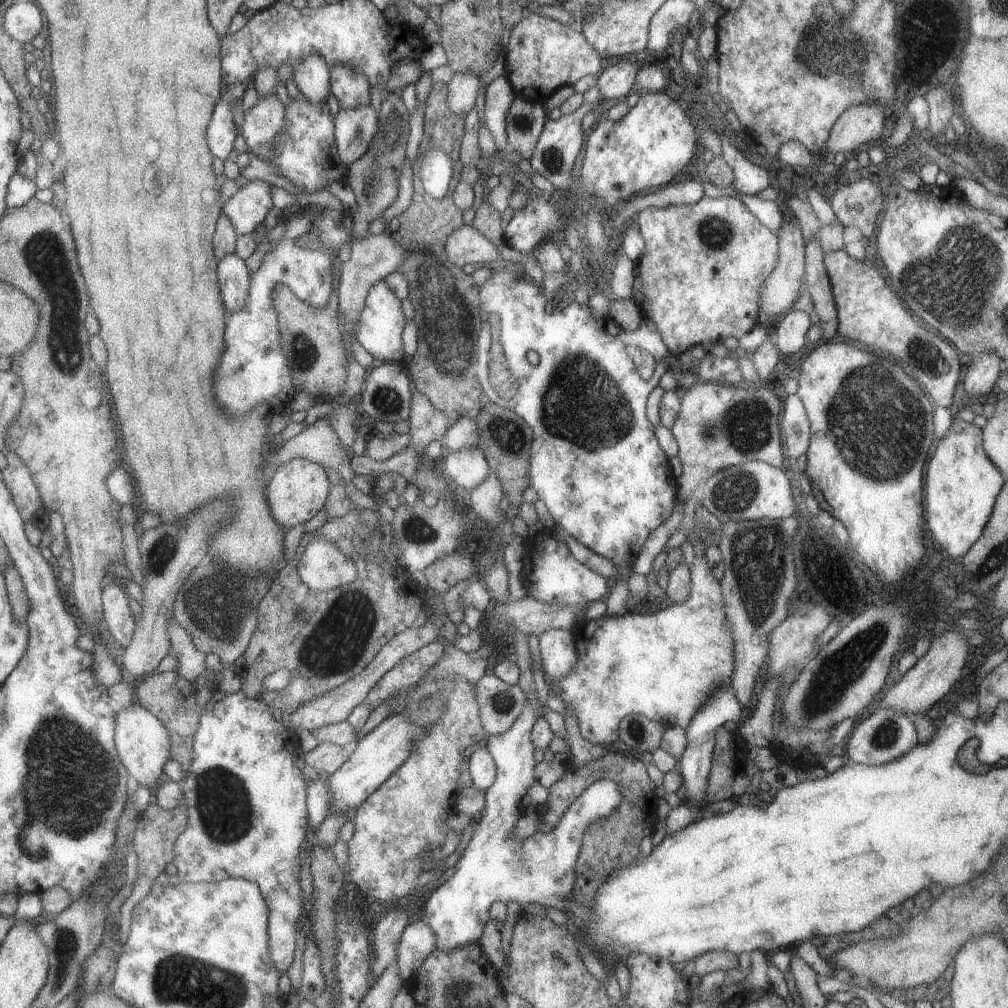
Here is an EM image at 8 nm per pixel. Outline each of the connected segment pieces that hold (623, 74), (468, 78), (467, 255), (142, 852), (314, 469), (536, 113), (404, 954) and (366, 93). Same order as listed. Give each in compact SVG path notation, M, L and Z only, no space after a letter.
M619 62L607 66L597 75L596 87L603 100L627 97L631 86L636 83L638 68L630 62Z
M455 73L449 82L449 104L454 113L477 111L476 100L480 89L477 75Z
M463 224L446 241L446 253L461 268L464 264L474 266L505 267L501 264L499 250L478 229Z
M183 802L175 810L164 809L157 803L149 805L147 810L140 814L140 824L136 830L136 836L133 840L133 849L135 850L138 863L139 874L149 879L159 878L164 874L167 864L171 864L175 860L175 845L177 839L185 832L188 827L189 807Z
M295 459L282 464L271 475L266 490L266 499L275 520L287 531L315 518L326 508L331 488L330 476L325 466L307 459Z
M517 96L509 107L505 118L506 137L509 150L528 159L543 130L546 118L543 104L531 102Z
M424 921L408 924L404 930L399 950L398 962L404 984L422 967L423 962L438 948L438 938L434 928Z
M337 63L330 69L333 94L343 109L366 107L371 99L371 83L367 75L355 72L344 64Z

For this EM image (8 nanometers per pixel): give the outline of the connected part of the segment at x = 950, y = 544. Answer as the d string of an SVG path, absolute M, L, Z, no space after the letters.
M955 418L925 472L924 526L949 556L963 556L981 536L1004 483L1000 470L982 447L982 429Z

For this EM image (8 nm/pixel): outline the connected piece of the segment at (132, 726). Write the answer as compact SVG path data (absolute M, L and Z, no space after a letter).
M141 703L119 710L116 747L122 756L123 764L126 764L131 774L132 781L155 791L166 779L163 770L165 764L172 759L172 736L166 724Z

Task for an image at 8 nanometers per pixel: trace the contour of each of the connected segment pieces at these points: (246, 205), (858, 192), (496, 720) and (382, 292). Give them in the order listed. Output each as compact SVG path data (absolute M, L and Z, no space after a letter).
M255 180L239 188L224 206L224 213L231 219L239 235L248 235L265 222L273 208L272 184Z
M856 175L849 184L841 185L830 196L829 204L837 222L845 226L855 226L864 241L872 240L876 233L876 220L882 212L883 196L876 180L868 180Z
M493 673L483 675L475 685L480 717L484 731L489 735L501 735L509 731L526 702L526 694L518 685L510 685Z
M387 279L380 280L371 288L366 300L365 310L361 313L360 327L356 340L369 352L375 362L408 362L403 346L403 330L407 324L407 316L403 312L402 298L390 287Z

